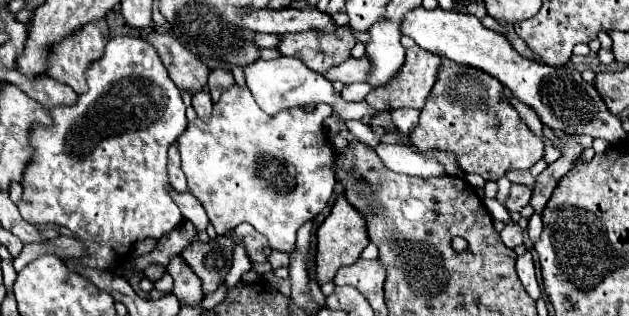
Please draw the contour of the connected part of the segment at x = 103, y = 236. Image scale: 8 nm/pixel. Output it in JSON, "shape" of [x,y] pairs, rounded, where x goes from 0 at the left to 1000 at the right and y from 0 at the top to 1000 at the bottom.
{"shape":[[[183,114],[173,127],[164,184],[138,222],[141,291],[122,310],[119,335],[78,348],[84,367],[81,405],[56,399],[49,411],[49,462],[56,468],[40,538],[37,627],[30,671],[46,709],[94,709],[110,722],[126,766],[135,772],[138,810],[113,823],[107,842],[122,861],[122,842],[173,854],[189,829],[215,759],[269,741],[288,696],[281,646],[272,633],[266,589],[266,475],[294,418],[294,329],[288,285],[269,247],[250,158],[227,120]]]}

